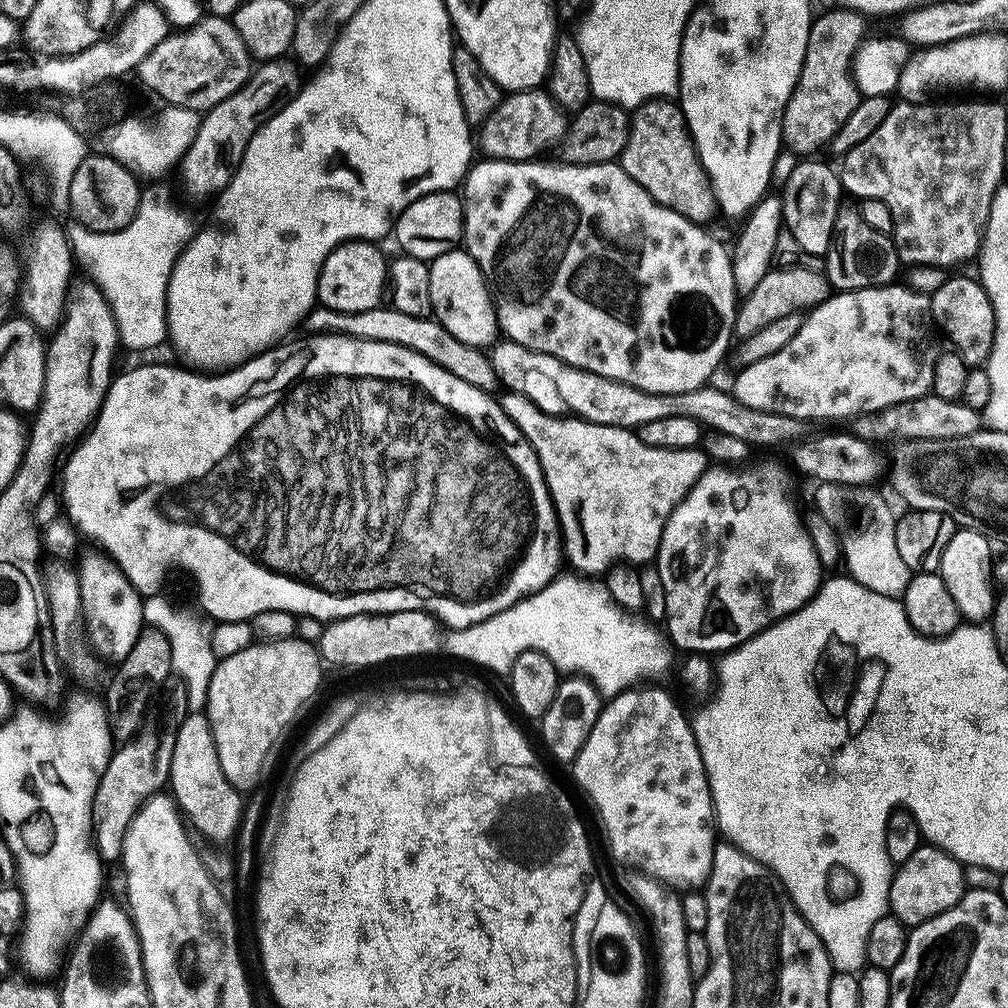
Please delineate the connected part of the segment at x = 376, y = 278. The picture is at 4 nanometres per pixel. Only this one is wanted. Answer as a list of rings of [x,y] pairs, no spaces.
[[[348,240],[337,246],[326,258],[316,287],[317,301],[335,312],[361,312],[381,307],[390,280],[390,264],[375,243],[366,240]]]

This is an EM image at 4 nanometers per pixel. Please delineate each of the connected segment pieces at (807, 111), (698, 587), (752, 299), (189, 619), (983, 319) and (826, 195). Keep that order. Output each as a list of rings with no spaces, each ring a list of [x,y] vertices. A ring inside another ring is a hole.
[[[837,6],[833,12],[824,12],[815,17],[810,30],[810,38],[806,46],[806,58],[802,62],[802,74],[790,94],[790,102],[784,107],[782,122],[782,140],[787,151],[795,154],[816,154],[819,148],[824,148],[844,128],[844,123],[856,112],[856,107],[862,102],[862,95],[853,80],[851,73],[852,59],[856,50],[866,37],[864,31],[865,17],[852,9]]]
[[[709,466],[698,478],[698,482],[686,494],[686,498],[668,516],[662,534],[660,549],[654,561],[656,572],[660,575],[660,588],[664,591],[664,620],[668,623],[666,635],[677,649],[685,648],[688,652],[716,652],[723,654],[739,644],[745,644],[750,637],[766,630],[783,616],[796,612],[820,589],[822,569],[820,559],[814,550],[814,542],[808,529],[804,527],[801,513],[796,513],[796,504],[788,497],[788,488],[776,468],[716,468]]]
[[[776,266],[771,272],[754,286],[754,290],[739,301],[736,309],[736,326],[734,329],[737,337],[743,338],[754,334],[756,330],[761,330],[762,326],[767,326],[775,319],[783,318],[794,313],[803,313],[811,310],[817,304],[828,299],[830,295],[830,285],[828,277],[823,271],[815,272],[812,268],[805,266]]]
[[[158,594],[147,596],[144,601],[144,621],[151,627],[162,630],[170,642],[172,669],[177,677],[186,683],[188,707],[191,711],[201,711],[207,703],[210,678],[218,663],[210,646],[209,635],[204,632],[201,618],[190,608],[176,606]]]
[[[956,276],[942,283],[930,296],[932,318],[936,326],[950,338],[950,343],[970,368],[983,365],[992,352],[996,319],[984,287],[975,278]]]
[[[820,158],[801,159],[789,180],[782,184],[782,224],[794,234],[794,238],[798,238],[803,253],[823,257],[834,244],[836,219],[838,210],[842,207],[842,185],[837,169],[816,159]]]

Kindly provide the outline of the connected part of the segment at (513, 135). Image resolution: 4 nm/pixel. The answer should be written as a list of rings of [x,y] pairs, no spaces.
[[[529,90],[513,92],[505,95],[495,109],[478,128],[478,148],[485,157],[493,160],[519,160],[532,162],[539,152],[548,147],[559,145],[568,129],[569,121],[564,120],[565,113],[561,111],[551,95],[544,90]]]

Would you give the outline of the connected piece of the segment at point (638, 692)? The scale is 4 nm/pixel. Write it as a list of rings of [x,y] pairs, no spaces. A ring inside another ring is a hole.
[[[656,686],[629,688],[601,707],[594,730],[590,730],[574,761],[576,780],[592,799],[618,863],[629,864],[629,869],[652,876],[673,890],[696,890],[708,883],[718,843],[712,795],[689,717],[684,717],[670,693],[652,687]]]

